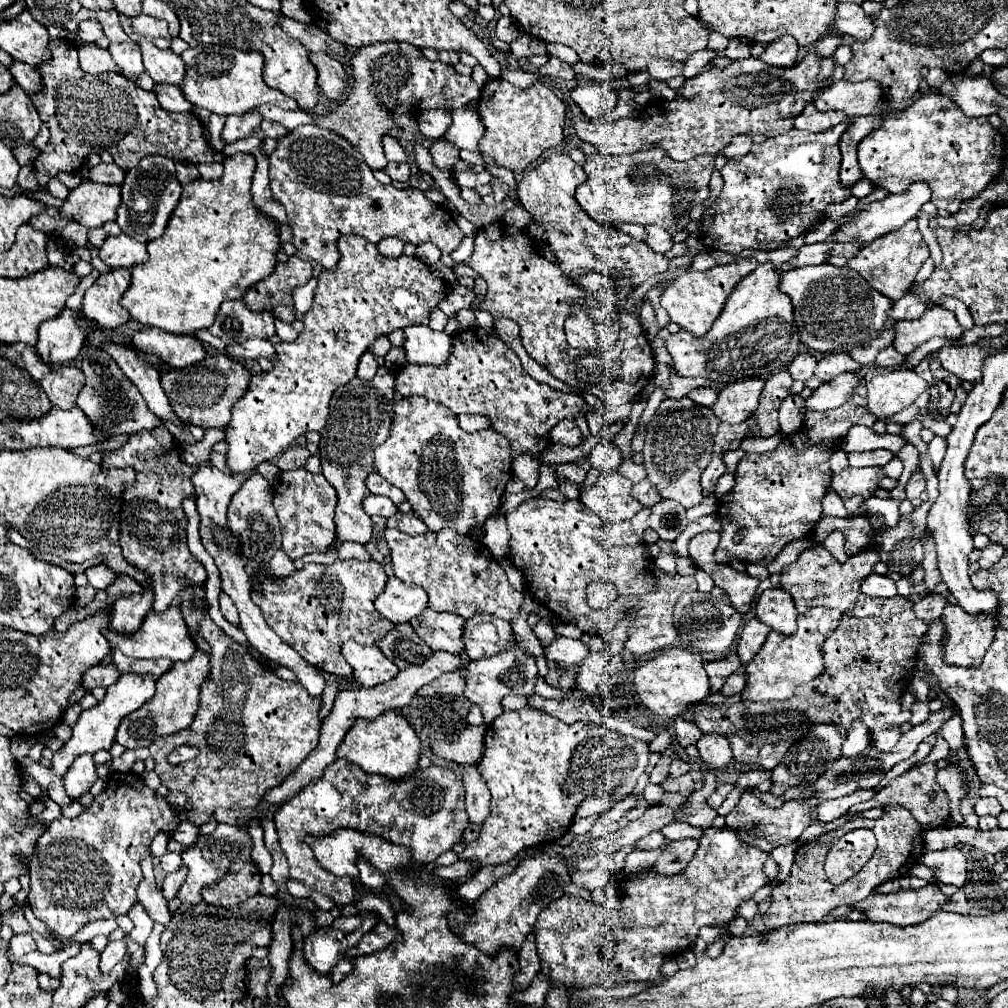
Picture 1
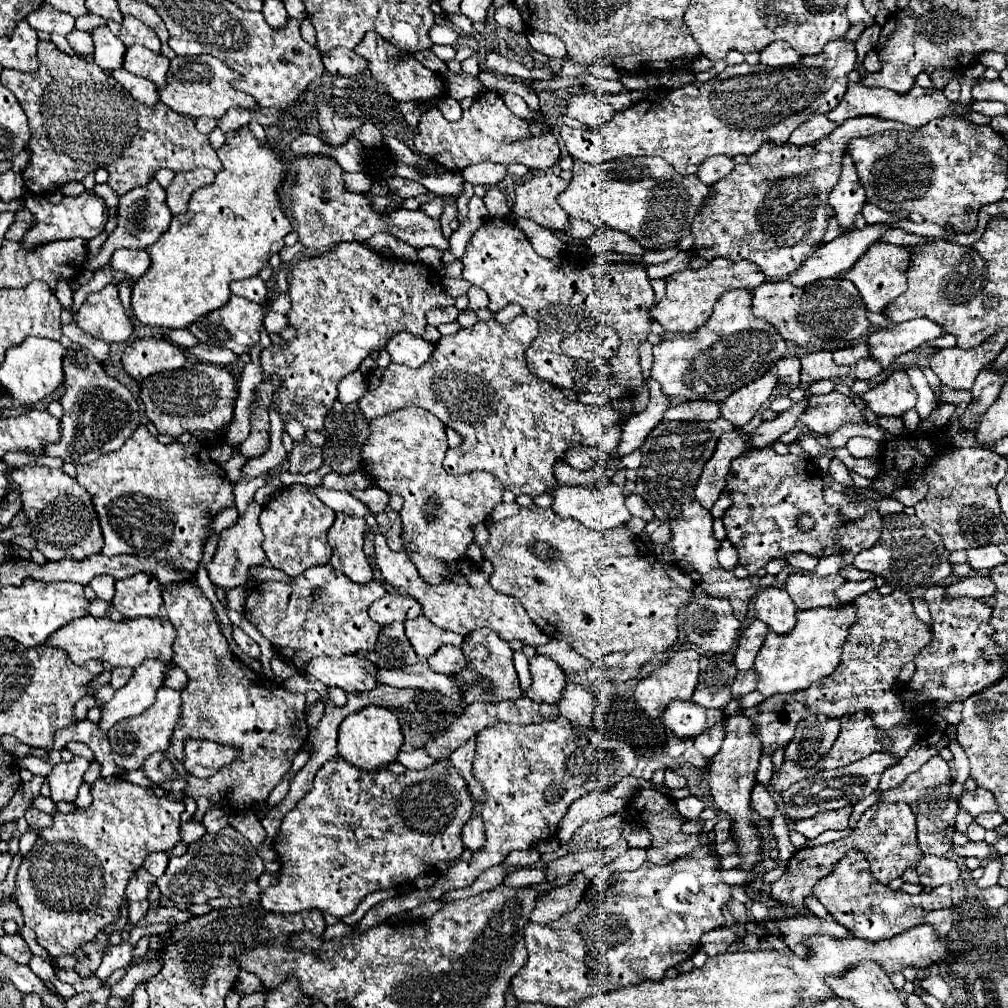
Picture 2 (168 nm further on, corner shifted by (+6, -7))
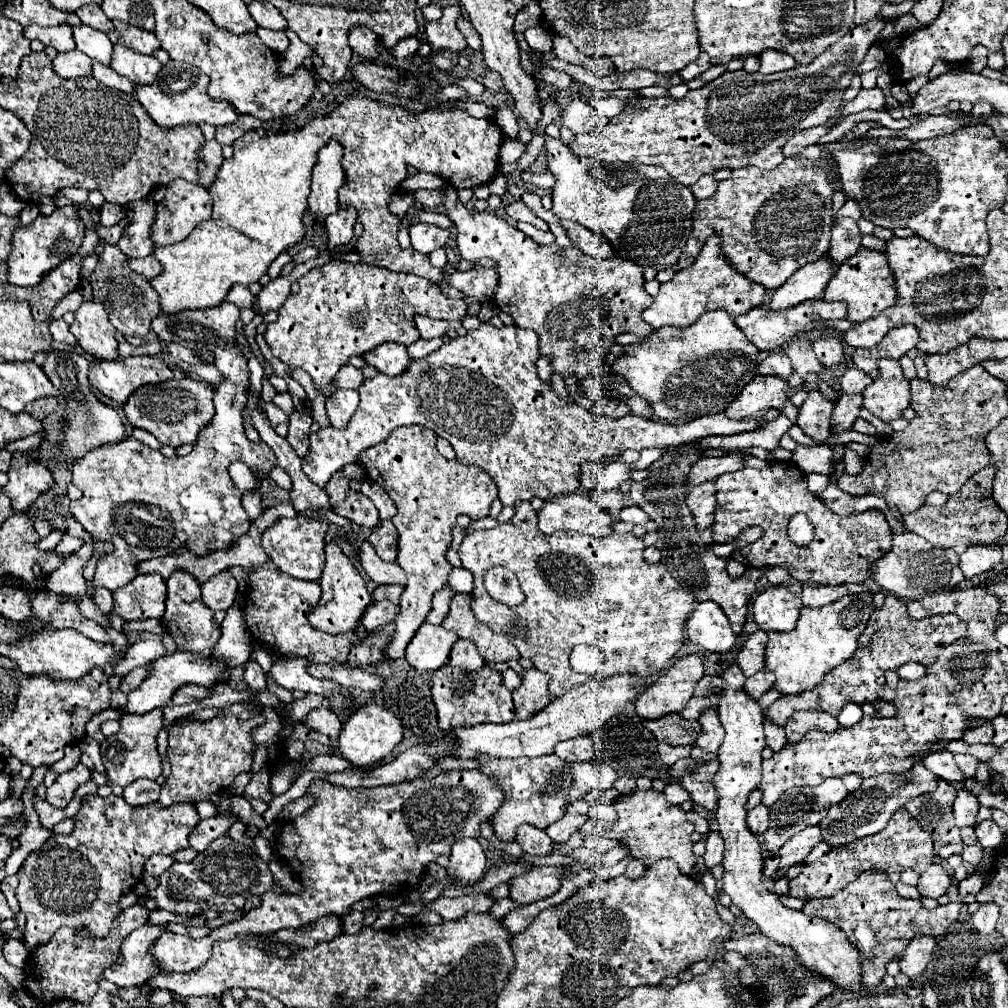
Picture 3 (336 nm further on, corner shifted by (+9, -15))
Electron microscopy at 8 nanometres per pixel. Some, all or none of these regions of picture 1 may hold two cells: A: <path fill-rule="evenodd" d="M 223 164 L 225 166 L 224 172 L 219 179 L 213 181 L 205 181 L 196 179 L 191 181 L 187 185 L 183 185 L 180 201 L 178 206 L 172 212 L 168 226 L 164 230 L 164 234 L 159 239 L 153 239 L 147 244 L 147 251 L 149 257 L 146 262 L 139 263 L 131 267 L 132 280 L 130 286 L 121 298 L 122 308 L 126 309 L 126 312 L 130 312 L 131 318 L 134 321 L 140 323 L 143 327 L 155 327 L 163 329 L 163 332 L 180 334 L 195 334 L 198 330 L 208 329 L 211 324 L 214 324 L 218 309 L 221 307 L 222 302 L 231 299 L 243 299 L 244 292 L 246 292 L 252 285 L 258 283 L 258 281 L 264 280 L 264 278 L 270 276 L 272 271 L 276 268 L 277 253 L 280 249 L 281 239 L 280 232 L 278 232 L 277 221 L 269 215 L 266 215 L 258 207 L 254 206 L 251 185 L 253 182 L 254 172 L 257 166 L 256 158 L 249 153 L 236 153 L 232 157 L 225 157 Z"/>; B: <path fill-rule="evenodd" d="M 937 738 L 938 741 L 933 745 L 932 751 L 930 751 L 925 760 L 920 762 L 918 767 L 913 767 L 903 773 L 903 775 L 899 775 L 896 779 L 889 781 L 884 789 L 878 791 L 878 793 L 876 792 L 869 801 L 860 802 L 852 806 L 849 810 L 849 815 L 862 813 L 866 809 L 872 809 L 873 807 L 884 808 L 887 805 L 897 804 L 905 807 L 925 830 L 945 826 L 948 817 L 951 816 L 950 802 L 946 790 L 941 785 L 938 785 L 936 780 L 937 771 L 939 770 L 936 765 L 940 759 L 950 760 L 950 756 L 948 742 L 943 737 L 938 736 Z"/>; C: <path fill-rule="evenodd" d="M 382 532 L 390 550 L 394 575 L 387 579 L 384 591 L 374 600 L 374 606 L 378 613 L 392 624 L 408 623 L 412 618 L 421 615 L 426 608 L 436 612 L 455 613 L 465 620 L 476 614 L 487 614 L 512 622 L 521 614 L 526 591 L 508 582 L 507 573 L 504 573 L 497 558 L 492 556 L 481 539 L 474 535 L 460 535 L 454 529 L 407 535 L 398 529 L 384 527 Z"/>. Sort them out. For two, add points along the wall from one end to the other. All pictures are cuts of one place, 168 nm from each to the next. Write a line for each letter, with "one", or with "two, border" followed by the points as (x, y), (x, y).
A: one
B: one
C: two, border (393, 576), (397, 576), (406, 583), (417, 584), (427, 595), (427, 607)

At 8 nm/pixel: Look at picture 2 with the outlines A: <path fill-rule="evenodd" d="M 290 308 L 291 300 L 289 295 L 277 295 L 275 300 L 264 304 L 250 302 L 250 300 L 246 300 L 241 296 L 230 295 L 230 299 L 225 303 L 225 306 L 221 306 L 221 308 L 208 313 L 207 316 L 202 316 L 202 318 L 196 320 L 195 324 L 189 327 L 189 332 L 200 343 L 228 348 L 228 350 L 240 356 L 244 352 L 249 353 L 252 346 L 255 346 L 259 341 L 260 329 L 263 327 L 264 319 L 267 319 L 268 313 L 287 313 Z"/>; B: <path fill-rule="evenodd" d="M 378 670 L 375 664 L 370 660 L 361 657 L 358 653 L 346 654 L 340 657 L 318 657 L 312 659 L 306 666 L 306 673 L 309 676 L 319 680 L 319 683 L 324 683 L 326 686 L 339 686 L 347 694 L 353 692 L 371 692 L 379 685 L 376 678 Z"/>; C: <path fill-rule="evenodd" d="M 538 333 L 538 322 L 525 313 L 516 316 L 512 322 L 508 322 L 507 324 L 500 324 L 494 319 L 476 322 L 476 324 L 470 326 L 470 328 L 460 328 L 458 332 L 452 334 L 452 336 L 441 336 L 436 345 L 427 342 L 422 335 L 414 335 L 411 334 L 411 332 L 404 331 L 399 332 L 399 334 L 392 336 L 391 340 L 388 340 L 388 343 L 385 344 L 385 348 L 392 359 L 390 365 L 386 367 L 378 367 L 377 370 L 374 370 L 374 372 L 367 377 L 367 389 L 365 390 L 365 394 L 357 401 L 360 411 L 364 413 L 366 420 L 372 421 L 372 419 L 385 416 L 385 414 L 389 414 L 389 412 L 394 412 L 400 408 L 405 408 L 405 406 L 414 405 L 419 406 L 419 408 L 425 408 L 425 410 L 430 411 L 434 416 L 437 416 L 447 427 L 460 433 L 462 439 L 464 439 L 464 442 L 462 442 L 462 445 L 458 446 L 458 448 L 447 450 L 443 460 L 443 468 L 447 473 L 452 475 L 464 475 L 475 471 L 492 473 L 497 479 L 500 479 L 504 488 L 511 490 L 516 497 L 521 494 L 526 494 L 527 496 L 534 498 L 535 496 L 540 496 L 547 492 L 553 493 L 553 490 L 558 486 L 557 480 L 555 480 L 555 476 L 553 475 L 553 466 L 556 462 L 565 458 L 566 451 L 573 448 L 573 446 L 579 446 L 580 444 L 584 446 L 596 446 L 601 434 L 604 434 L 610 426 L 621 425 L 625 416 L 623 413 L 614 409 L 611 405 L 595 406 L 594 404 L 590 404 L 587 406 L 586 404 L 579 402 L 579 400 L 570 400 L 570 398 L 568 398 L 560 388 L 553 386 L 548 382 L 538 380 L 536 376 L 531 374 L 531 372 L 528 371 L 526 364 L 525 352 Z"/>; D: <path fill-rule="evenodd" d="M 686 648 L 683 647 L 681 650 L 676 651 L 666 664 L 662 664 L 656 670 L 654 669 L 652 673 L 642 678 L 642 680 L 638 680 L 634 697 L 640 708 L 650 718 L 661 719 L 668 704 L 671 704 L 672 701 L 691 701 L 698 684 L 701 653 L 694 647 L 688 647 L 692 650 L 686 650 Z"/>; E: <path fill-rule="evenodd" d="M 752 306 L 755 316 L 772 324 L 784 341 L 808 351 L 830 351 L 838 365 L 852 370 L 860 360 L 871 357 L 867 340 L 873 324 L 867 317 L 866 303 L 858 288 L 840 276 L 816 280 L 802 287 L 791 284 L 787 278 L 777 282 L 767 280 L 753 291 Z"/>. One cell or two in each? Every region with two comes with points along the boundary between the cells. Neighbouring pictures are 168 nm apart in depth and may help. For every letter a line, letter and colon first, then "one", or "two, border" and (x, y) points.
A: one
B: one
C: two, border (435, 345), (431, 357), (420, 367), (409, 367), (392, 362)
D: one
E: two, border (866, 342), (855, 343), (837, 349), (833, 353)

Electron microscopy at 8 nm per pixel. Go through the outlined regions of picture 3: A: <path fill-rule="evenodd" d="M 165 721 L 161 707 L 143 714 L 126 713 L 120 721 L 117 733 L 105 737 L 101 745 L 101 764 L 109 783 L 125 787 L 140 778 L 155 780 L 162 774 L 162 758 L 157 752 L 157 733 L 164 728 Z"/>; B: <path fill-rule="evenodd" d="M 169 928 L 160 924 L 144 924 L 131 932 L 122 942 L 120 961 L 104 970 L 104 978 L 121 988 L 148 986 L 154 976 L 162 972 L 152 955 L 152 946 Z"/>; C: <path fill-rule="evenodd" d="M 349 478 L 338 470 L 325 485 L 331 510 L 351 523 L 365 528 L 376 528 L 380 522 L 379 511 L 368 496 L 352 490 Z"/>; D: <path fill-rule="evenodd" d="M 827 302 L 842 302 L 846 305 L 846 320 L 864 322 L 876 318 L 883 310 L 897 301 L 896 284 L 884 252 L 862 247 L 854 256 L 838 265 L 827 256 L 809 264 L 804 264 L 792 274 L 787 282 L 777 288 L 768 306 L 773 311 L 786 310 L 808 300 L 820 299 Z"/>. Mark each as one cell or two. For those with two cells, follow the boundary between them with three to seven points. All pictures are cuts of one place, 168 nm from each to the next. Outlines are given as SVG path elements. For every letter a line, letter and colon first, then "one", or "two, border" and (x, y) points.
A: one
B: one
C: one
D: two, border (838, 265), (822, 291), (821, 297)

